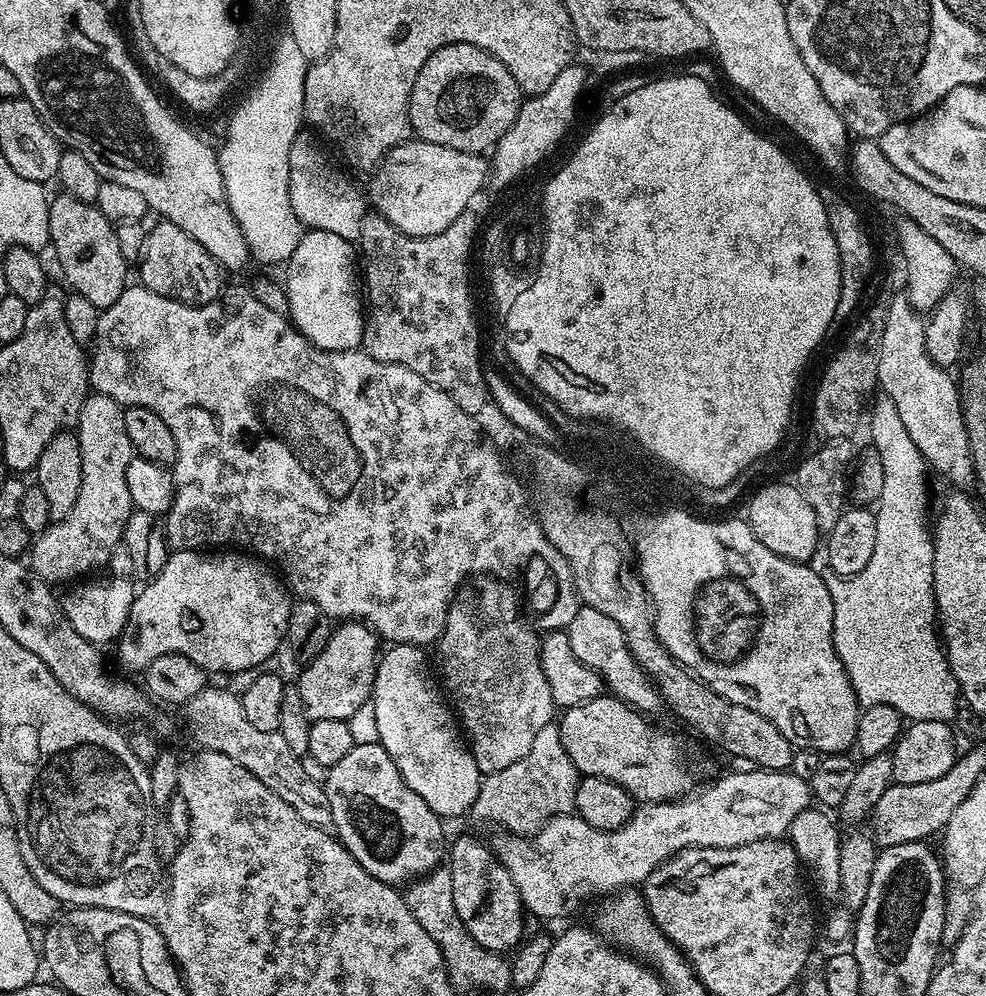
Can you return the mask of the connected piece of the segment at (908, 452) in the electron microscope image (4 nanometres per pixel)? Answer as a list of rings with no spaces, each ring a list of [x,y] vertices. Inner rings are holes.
[[[880,394],[871,401],[870,412],[871,408],[872,417],[869,418],[868,416],[866,420],[866,426],[868,422],[868,432],[872,435],[870,444],[871,447],[875,448],[878,458],[882,458],[882,471],[886,474],[886,479],[884,479],[882,485],[882,494],[874,505],[876,521],[878,522],[878,534],[874,545],[874,555],[870,558],[866,570],[862,570],[853,576],[842,576],[828,580],[830,598],[834,602],[834,634],[832,635],[832,641],[836,647],[838,658],[842,658],[842,666],[854,686],[854,694],[864,708],[894,706],[894,710],[898,710],[905,721],[908,722],[913,720],[946,720],[952,722],[955,721],[956,703],[959,705],[962,697],[958,682],[948,665],[948,658],[944,655],[943,647],[938,643],[936,599],[932,593],[934,590],[934,546],[932,545],[929,521],[927,519],[924,521],[924,511],[928,508],[928,500],[924,497],[924,479],[930,476],[930,469],[925,464],[918,446],[914,446],[913,440],[910,439],[910,434],[906,434],[906,426],[902,426],[902,418],[898,414],[898,409],[894,406],[894,401],[889,396]]]

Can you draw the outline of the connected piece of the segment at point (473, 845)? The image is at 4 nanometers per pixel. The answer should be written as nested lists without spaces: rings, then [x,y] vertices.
[[[460,836],[453,843],[449,843],[446,854],[447,866],[452,872],[452,899],[456,911],[464,922],[472,938],[489,951],[496,953],[507,953],[506,950],[515,949],[523,939],[524,916],[526,917],[521,896],[514,880],[510,877],[509,871],[502,866],[501,862],[491,850],[491,847],[483,844],[474,836]]]

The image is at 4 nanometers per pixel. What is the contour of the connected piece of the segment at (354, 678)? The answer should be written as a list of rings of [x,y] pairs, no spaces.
[[[340,622],[331,629],[324,648],[304,664],[304,673],[298,679],[302,706],[306,706],[309,720],[338,718],[347,721],[358,706],[371,701],[378,663],[376,644],[376,633],[363,622]]]

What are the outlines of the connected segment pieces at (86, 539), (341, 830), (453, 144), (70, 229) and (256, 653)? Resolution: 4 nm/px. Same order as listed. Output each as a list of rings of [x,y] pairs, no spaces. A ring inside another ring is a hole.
[[[92,392],[84,399],[74,434],[82,450],[82,490],[78,490],[74,510],[49,524],[30,548],[32,571],[52,586],[67,580],[79,581],[83,577],[80,575],[91,568],[103,569],[114,546],[123,541],[126,522],[134,511],[130,486],[126,486],[126,466],[130,466],[134,453],[130,434],[126,434],[122,405],[106,394]]]
[[[355,744],[346,758],[328,769],[323,787],[329,796],[335,835],[374,878],[404,886],[441,863],[446,852],[445,821],[406,786],[381,744]]]
[[[448,44],[439,48],[422,66],[416,75],[414,90],[410,94],[408,120],[412,123],[412,132],[426,142],[434,142],[438,146],[450,146],[450,150],[466,150],[467,152],[487,153],[510,130],[514,118],[518,118],[518,110],[522,103],[522,93],[518,82],[514,82],[514,74],[498,62],[486,50],[473,48],[467,44]]]
[[[60,194],[57,200],[55,197],[48,206],[48,239],[71,291],[82,294],[82,298],[94,302],[94,306],[101,310],[118,302],[129,283],[130,264],[118,246],[113,221],[106,219],[95,203],[77,200],[67,194]]]
[[[176,550],[158,575],[137,591],[130,606],[130,618],[115,645],[120,664],[136,674],[143,673],[156,658],[171,652],[190,658],[205,673],[248,672],[259,669],[283,645],[288,619],[294,603],[281,577],[263,559],[240,550],[216,550],[213,556],[204,550]]]

